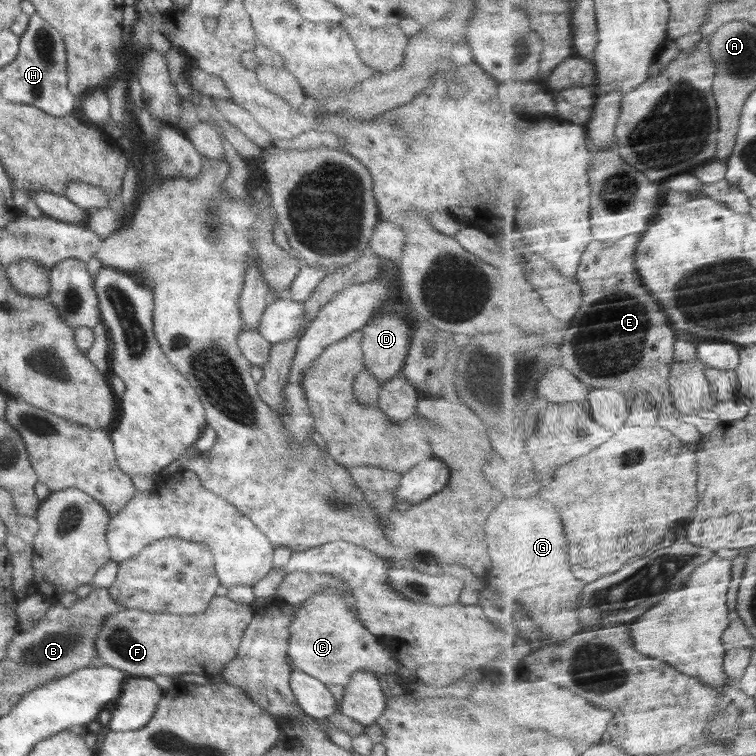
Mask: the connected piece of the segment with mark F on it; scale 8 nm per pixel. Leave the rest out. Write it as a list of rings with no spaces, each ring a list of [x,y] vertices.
[[[227,595],[214,596],[207,609],[198,615],[158,614],[145,610],[124,609],[108,615],[95,638],[98,663],[123,670],[132,677],[172,676],[172,674],[219,674],[225,664],[237,656],[241,638],[246,627],[251,623],[254,612],[250,605],[230,600]]]

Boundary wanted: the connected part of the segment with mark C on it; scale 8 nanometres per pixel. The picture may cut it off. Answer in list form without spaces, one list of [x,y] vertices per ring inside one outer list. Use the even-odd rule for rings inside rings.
[[[332,586],[315,592],[302,604],[295,605],[295,616],[290,623],[288,656],[297,670],[305,672],[325,684],[339,684],[343,687],[349,683],[351,674],[356,671],[370,671],[381,675],[396,673],[398,670],[397,660],[392,657],[392,652],[387,648],[385,642],[372,634],[358,619],[358,614],[350,610],[345,601],[345,592]]]

